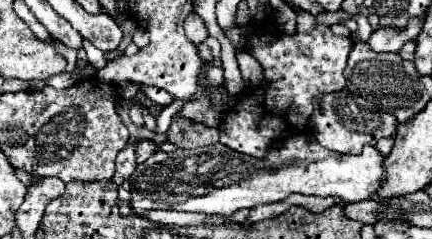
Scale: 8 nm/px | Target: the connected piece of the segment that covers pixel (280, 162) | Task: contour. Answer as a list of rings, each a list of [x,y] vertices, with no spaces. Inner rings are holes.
[[[296,135],[272,147],[266,159],[254,159],[214,143],[198,149],[176,149],[172,153],[156,151],[146,163],[136,165],[130,175],[132,213],[144,217],[152,209],[198,211],[232,215],[238,209],[276,203],[292,193],[334,197],[344,203],[370,199],[384,179],[384,157],[376,147],[364,147],[360,155],[338,155],[318,143],[312,135]]]

